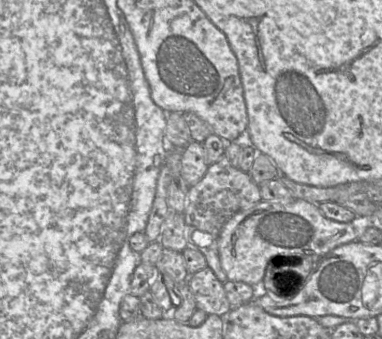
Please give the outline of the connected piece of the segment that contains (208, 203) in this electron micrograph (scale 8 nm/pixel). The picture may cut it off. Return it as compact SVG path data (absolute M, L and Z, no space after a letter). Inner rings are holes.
M225 154L216 163L209 165L204 177L189 189L184 211L188 248L200 251L205 256L208 267L224 284L228 278L221 266L218 251L219 234L230 218L240 211L253 207L261 200L260 185L252 180L249 173L243 172L239 167L233 167ZM195 230L209 232L212 235L212 244L209 247L199 247L194 244L192 233Z

